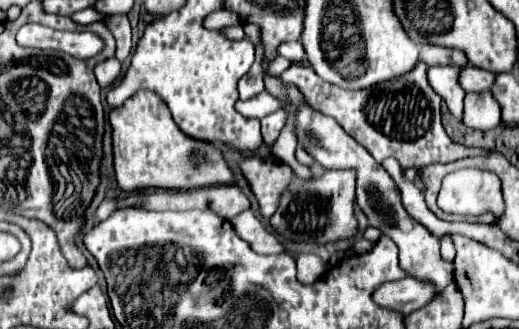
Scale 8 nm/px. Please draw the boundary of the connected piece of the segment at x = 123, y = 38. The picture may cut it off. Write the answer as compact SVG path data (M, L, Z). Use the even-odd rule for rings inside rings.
M108 16L104 20L104 24L108 26L108 30L112 32L114 40L116 40L116 58L120 62L126 60L126 56L132 50L132 34L130 34L130 22L128 16Z

